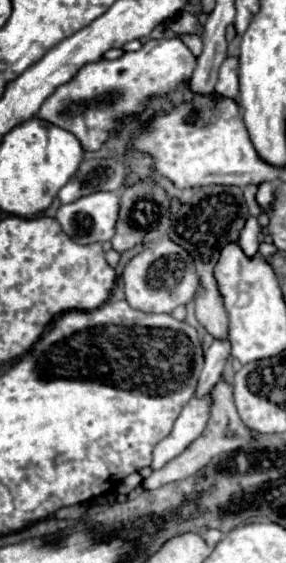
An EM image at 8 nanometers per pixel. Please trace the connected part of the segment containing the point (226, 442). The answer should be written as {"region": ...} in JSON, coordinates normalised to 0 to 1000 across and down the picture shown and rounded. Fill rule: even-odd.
{"region":[[[769,677],[748,694],[741,694],[741,730],[734,730],[734,748],[720,755],[720,766],[622,812],[608,812],[587,826],[573,826],[566,833],[538,837],[517,851],[503,851],[503,865],[510,869],[552,869],[580,858],[601,858],[601,854],[629,854],[629,851],[650,851],[664,844],[678,844],[685,837],[699,837],[713,826],[727,826],[755,808],[783,808],[783,805],[804,805],[804,801],[825,801],[867,787],[881,787],[888,776],[874,773],[874,762],[846,751],[825,723],[818,723],[818,709],[811,709],[811,687],[783,677]]]}

